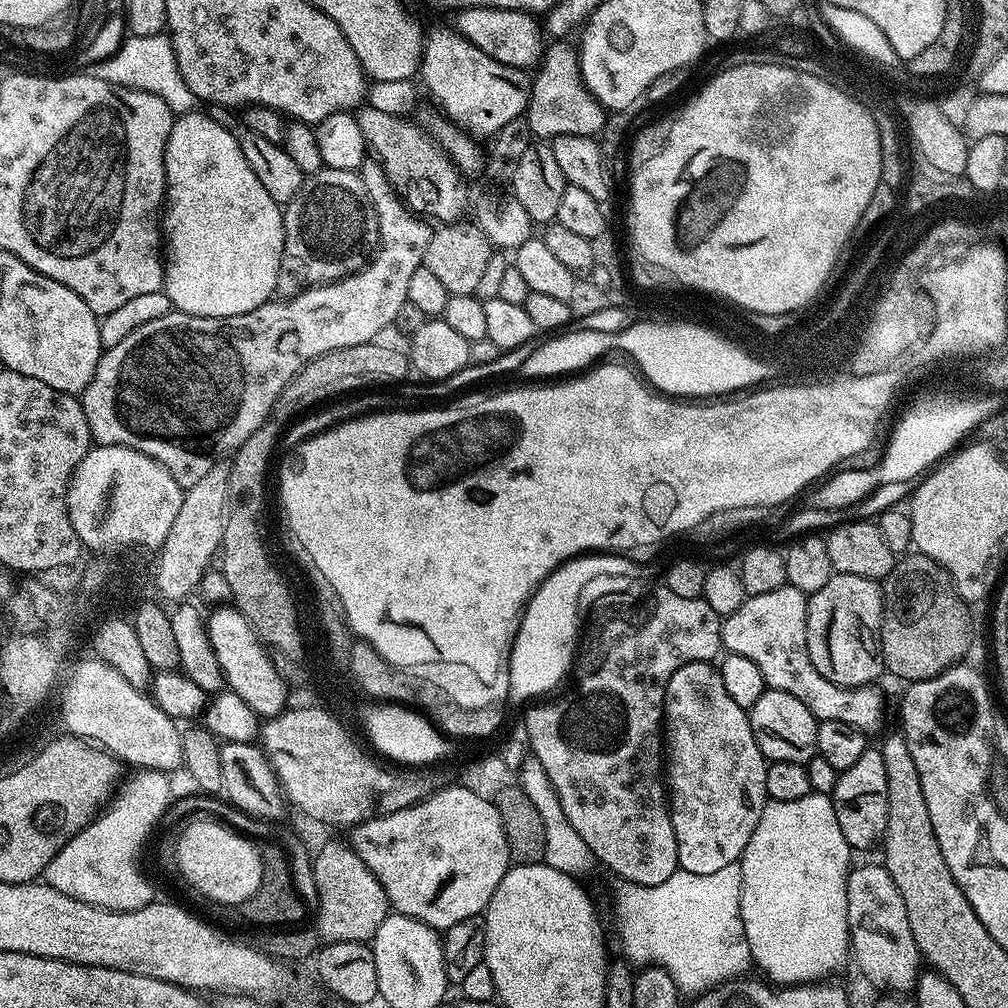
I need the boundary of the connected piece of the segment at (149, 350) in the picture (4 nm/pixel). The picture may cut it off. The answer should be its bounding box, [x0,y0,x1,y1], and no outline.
[82,158,433,490]

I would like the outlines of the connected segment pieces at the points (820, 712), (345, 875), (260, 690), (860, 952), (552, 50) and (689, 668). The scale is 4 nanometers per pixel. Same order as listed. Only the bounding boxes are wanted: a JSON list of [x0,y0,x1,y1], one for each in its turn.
[[720,587,884,734],[312,838,390,942],[206,606,289,717],[846,863,922,994],[526,39,606,142],[662,660,769,874]]

